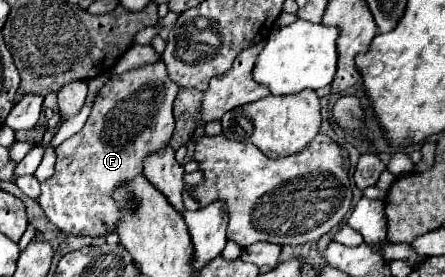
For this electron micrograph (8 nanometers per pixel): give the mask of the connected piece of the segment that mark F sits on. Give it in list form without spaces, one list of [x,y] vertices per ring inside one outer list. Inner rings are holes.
[[[155,62],[137,70],[129,70],[125,74],[111,76],[101,88],[99,98],[93,104],[93,110],[81,132],[65,140],[55,148],[57,164],[55,174],[41,182],[41,194],[37,198],[39,206],[47,214],[47,218],[65,234],[87,234],[87,236],[109,236],[119,226],[121,218],[133,214],[135,202],[129,200],[125,206],[119,206],[113,200],[113,192],[131,182],[133,178],[143,174],[143,162],[149,154],[163,150],[173,134],[175,118],[173,118],[173,100],[177,96],[177,84],[169,80],[167,68],[163,62]]]

